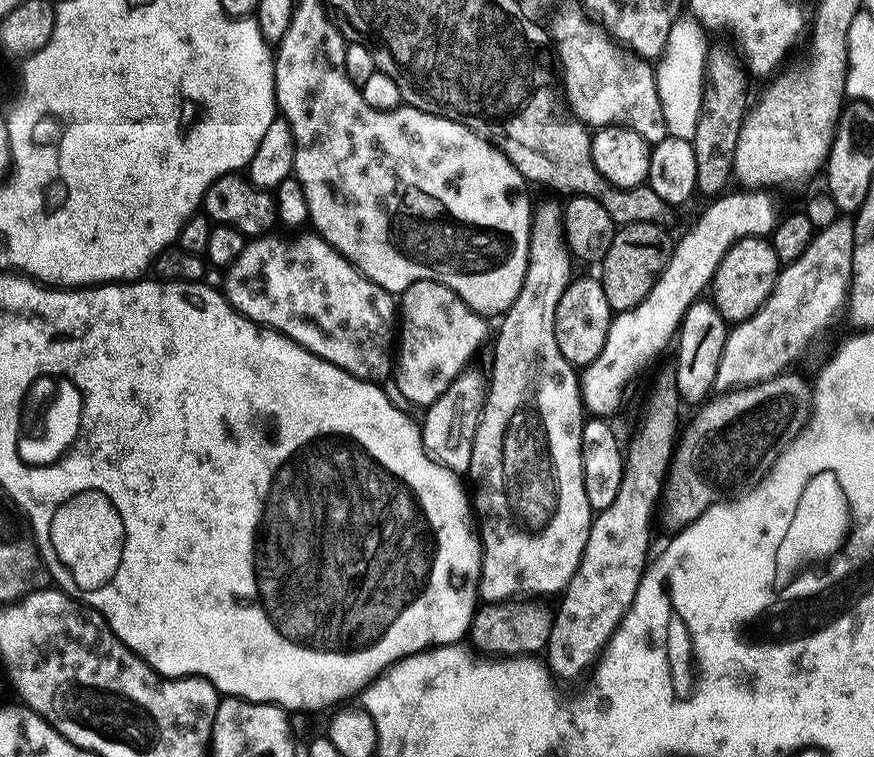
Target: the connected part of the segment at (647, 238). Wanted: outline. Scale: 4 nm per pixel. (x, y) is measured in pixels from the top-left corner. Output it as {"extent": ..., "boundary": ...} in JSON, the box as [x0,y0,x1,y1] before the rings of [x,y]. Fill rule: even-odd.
{"extent":[598,224,674,313],"boundary":[[[626,224],[617,227],[614,242],[606,250],[604,259],[598,265],[598,279],[602,290],[606,290],[606,302],[610,302],[613,313],[629,312],[654,286],[662,274],[666,262],[674,247],[673,237],[664,233],[665,229],[658,224]]]}

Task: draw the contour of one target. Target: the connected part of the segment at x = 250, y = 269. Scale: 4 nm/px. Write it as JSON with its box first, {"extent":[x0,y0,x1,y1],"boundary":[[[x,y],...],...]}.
{"extent":[222,232,398,382],"boundary":[[[308,232],[301,236],[265,234],[249,239],[242,254],[238,254],[238,258],[226,270],[225,276],[228,277],[222,285],[224,296],[236,311],[255,324],[281,332],[315,356],[320,356],[360,380],[384,382],[387,376],[389,379],[393,375],[394,345],[398,340],[398,304],[393,293],[363,276],[319,234]]]}

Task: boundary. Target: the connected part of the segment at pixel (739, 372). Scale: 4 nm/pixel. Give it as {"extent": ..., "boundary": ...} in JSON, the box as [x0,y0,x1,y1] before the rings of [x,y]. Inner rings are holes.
{"extent":[715,218,858,390],"boundary":[[[838,218],[830,226],[819,229],[813,235],[810,246],[794,262],[783,265],[776,285],[766,302],[749,320],[741,320],[729,331],[722,358],[718,362],[718,374],[715,387],[720,390],[743,388],[749,384],[758,384],[772,376],[781,375],[807,348],[808,342],[836,315],[841,315],[847,305],[852,282],[852,259],[856,249],[858,228],[851,219]]]}

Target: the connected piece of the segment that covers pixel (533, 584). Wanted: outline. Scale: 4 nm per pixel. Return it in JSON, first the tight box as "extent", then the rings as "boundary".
{"extent":[466,266,594,602],"boundary":[[[526,266],[526,278],[528,284],[522,282],[522,290],[518,290],[518,298],[514,298],[514,302],[509,306],[507,312],[503,313],[500,324],[500,337],[496,340],[496,350],[492,356],[492,376],[490,372],[490,379],[488,380],[488,398],[484,401],[484,409],[480,415],[480,421],[476,427],[474,434],[474,454],[470,454],[470,466],[468,467],[466,476],[470,481],[472,479],[471,487],[474,491],[471,493],[470,500],[474,505],[474,516],[478,521],[478,535],[480,538],[480,546],[482,549],[482,561],[480,563],[480,590],[478,593],[479,599],[484,602],[508,602],[513,598],[519,597],[521,594],[536,594],[532,592],[556,592],[555,594],[563,593],[565,586],[568,584],[568,579],[575,574],[580,565],[582,554],[586,550],[586,538],[590,534],[590,526],[592,525],[592,517],[594,515],[590,502],[586,498],[586,482],[582,478],[582,430],[584,429],[584,422],[586,419],[586,409],[584,407],[584,400],[580,396],[580,377],[577,369],[570,363],[566,362],[566,358],[562,358],[562,350],[558,350],[558,342],[554,338],[554,314],[558,302],[562,302],[562,294],[568,289],[569,284],[552,284],[552,280],[544,280],[544,276],[532,276],[532,268]]]}

